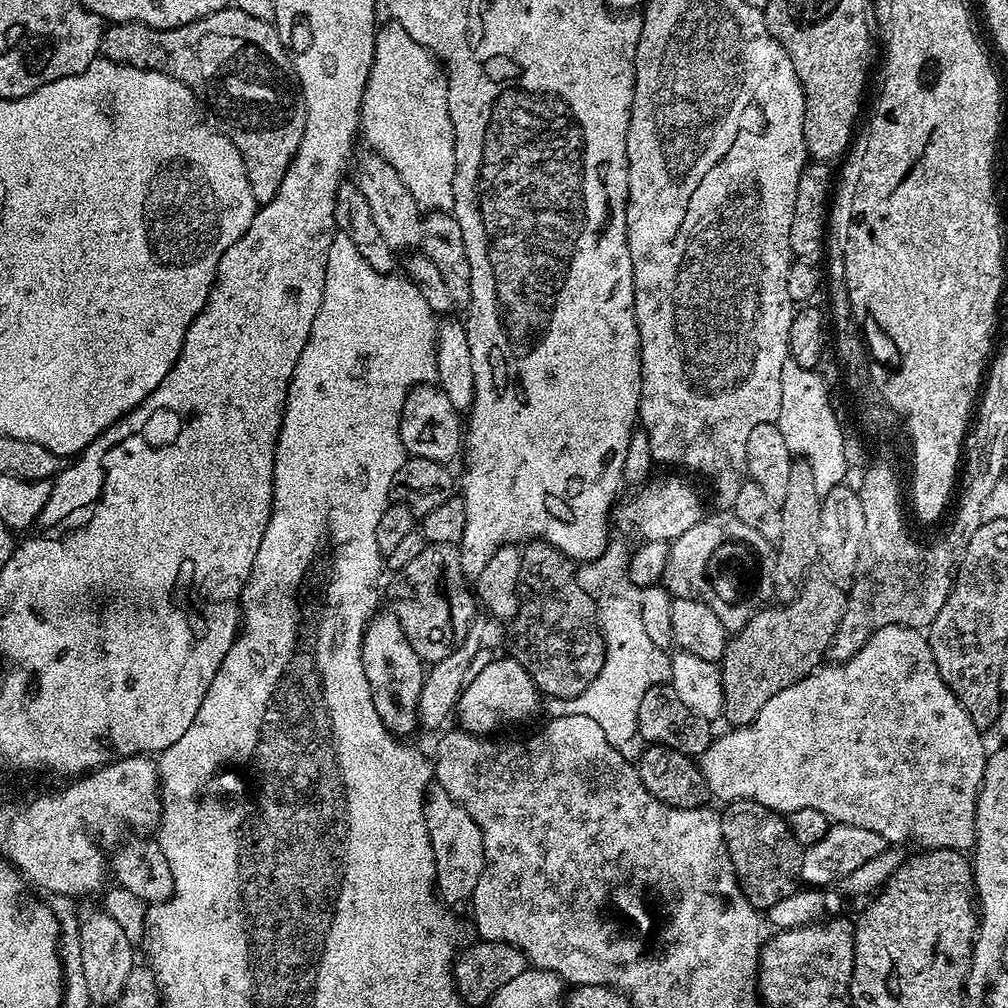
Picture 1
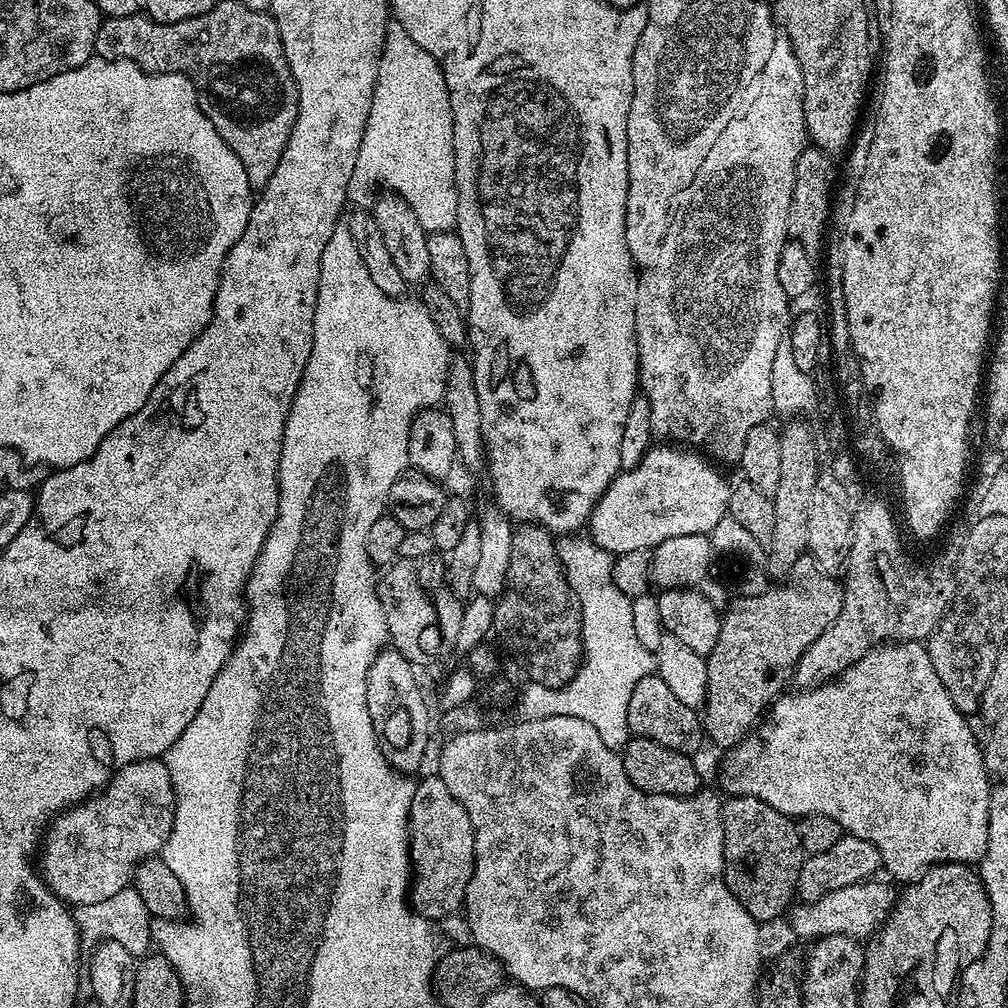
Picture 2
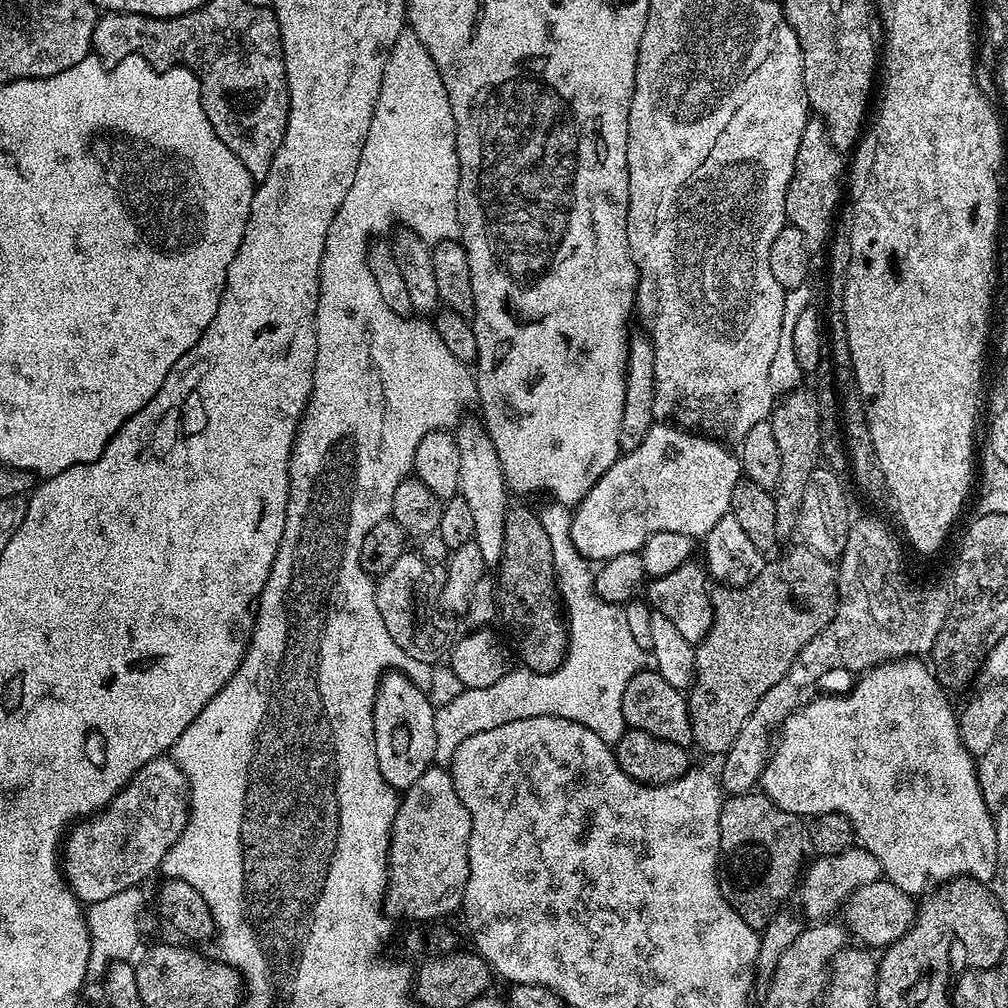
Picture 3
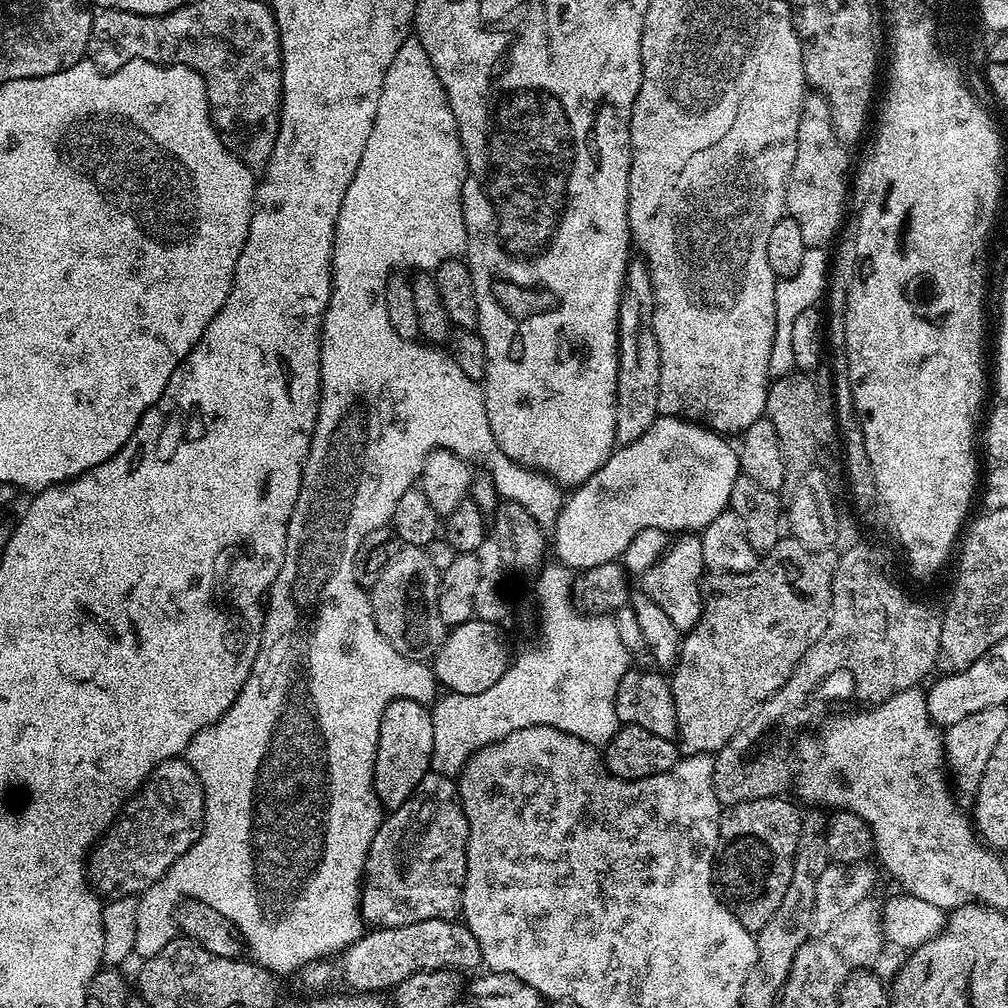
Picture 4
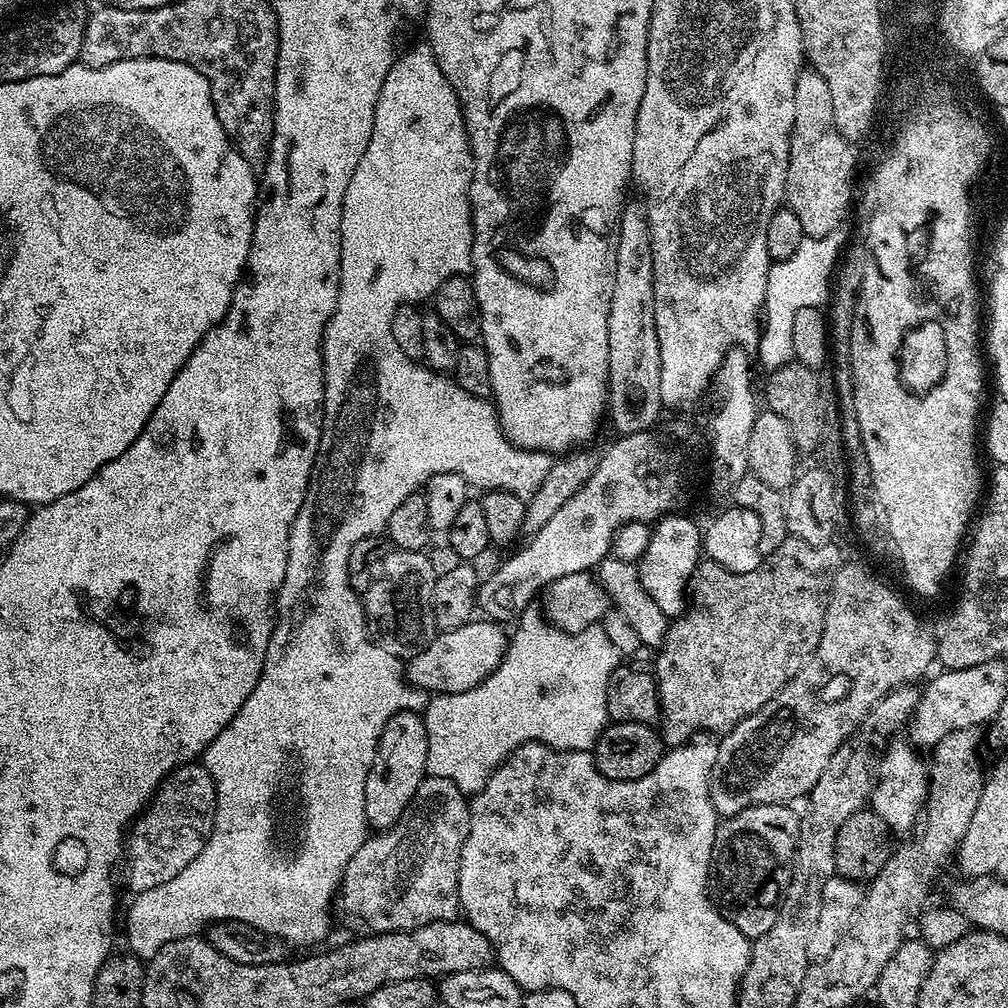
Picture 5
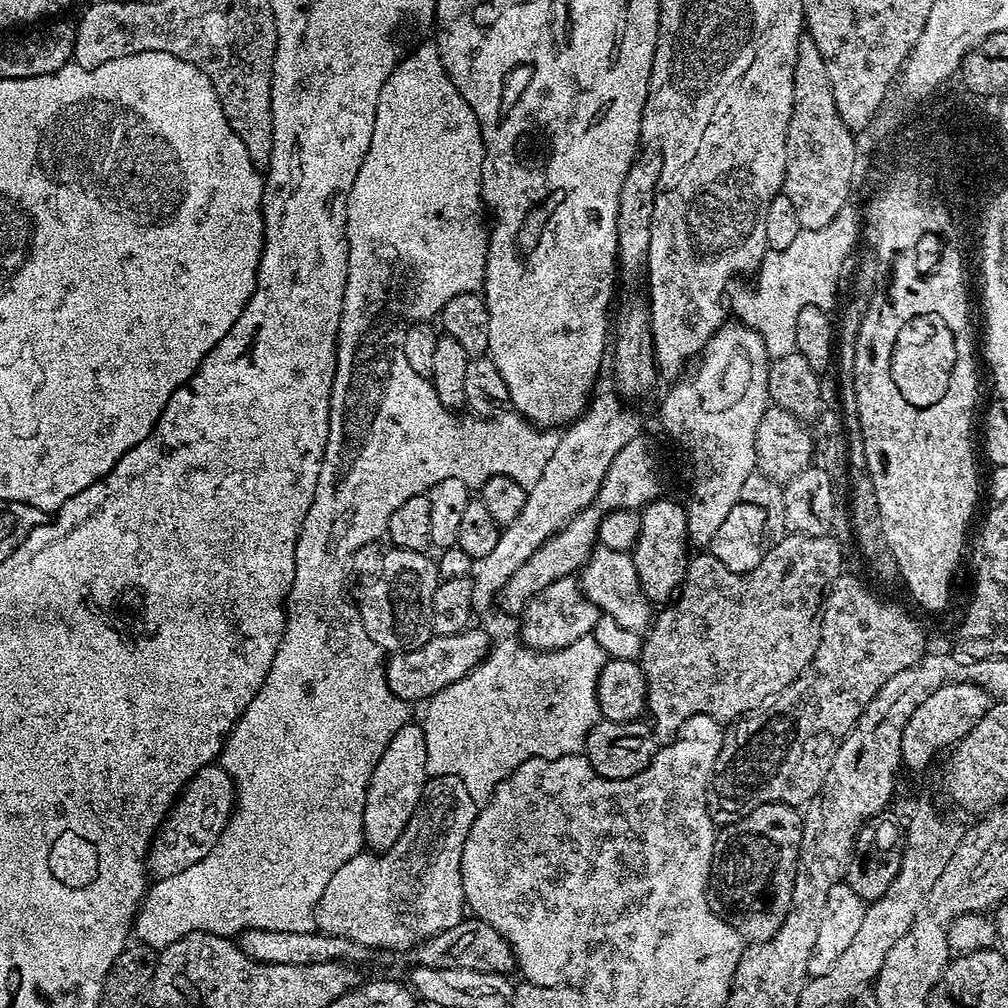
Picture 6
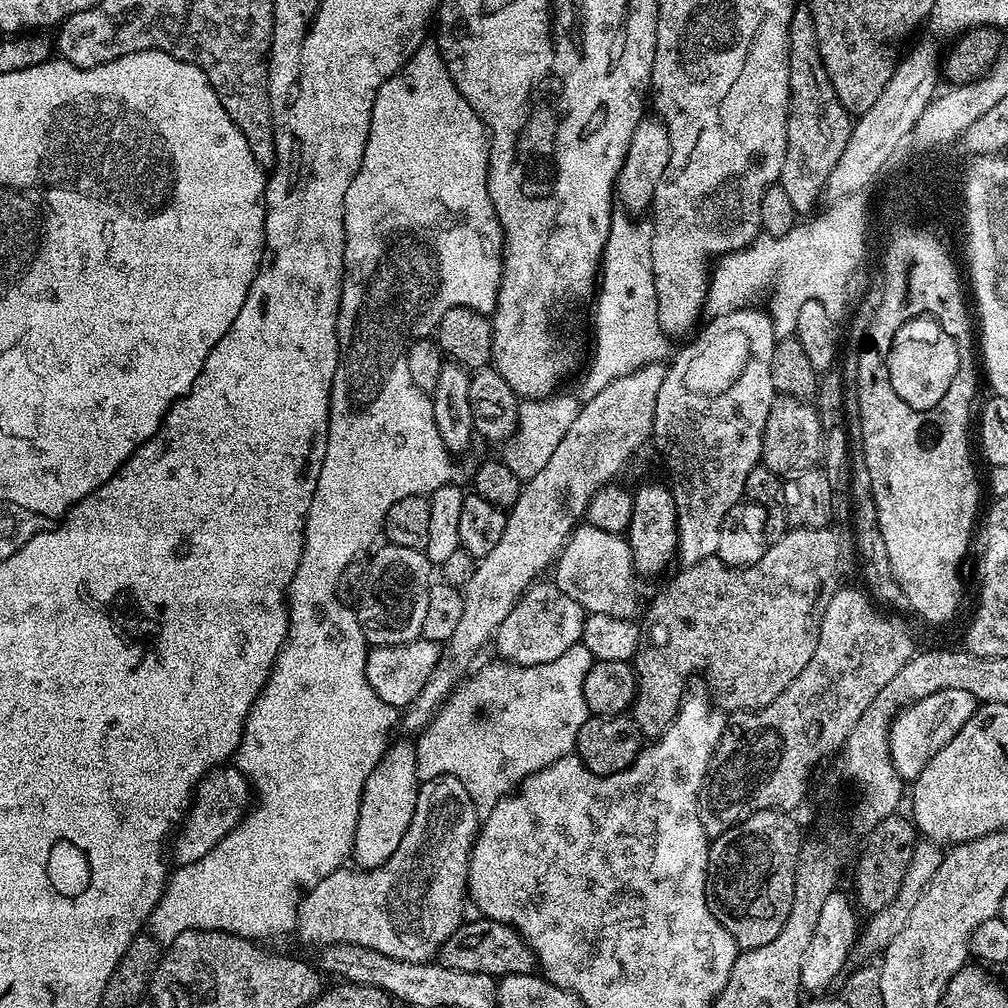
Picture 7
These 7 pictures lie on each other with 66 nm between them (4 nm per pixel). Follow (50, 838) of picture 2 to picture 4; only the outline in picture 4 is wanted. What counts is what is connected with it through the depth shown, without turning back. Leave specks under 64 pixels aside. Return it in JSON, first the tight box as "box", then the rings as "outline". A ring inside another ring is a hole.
{"box":[88,758,204,898],"outline":[[[173,758],[163,760],[154,771],[156,786],[154,786],[154,800],[138,800],[130,806],[130,814],[126,816],[124,828],[118,832],[116,838],[110,838],[109,832],[100,837],[95,848],[91,849],[88,857],[88,878],[97,893],[104,898],[119,896],[133,896],[145,892],[154,882],[158,882],[178,858],[182,858],[194,846],[204,831],[204,787],[198,774],[188,765],[187,759]]]}

